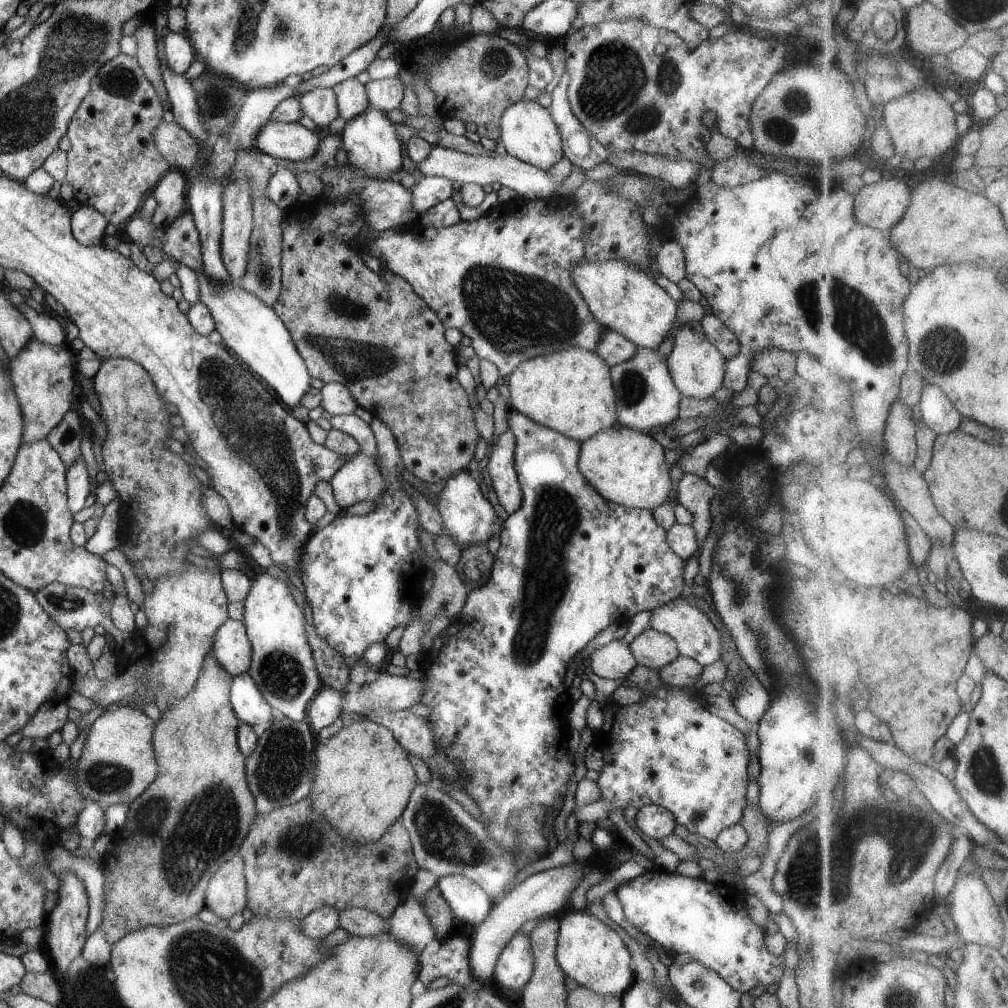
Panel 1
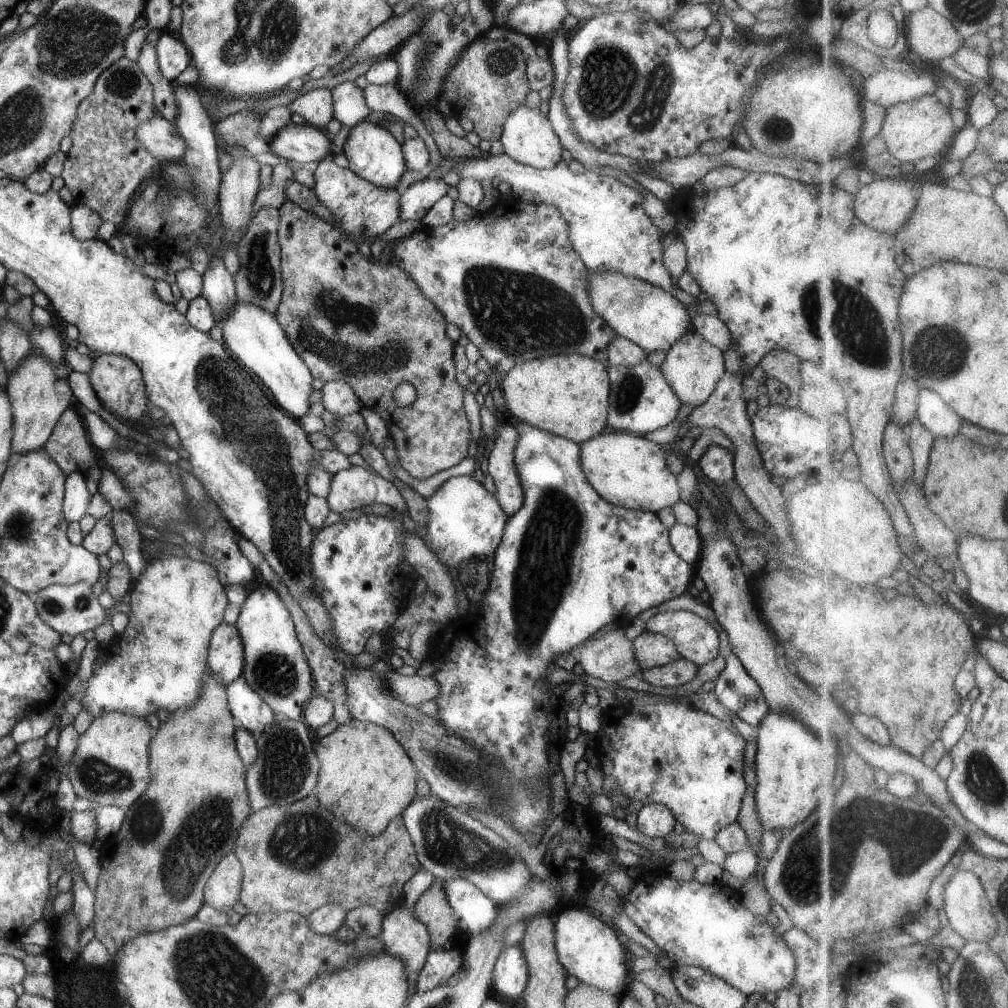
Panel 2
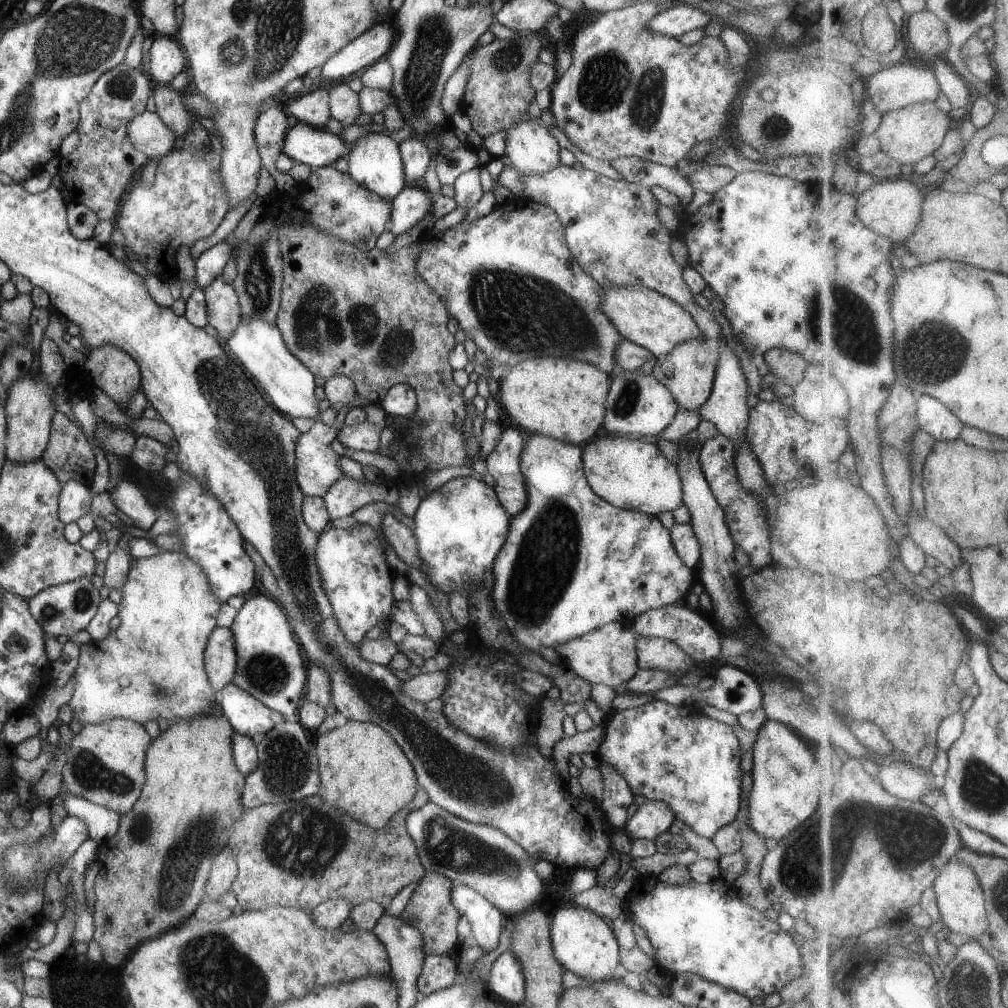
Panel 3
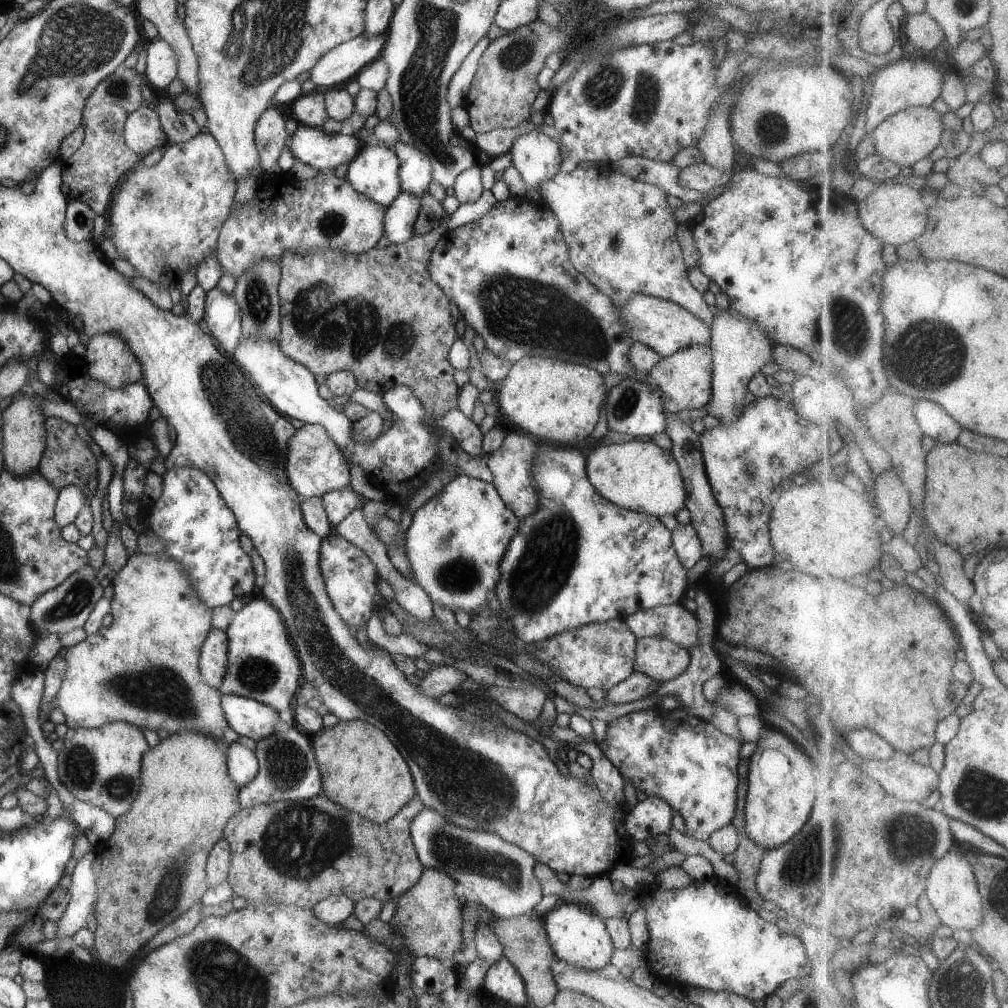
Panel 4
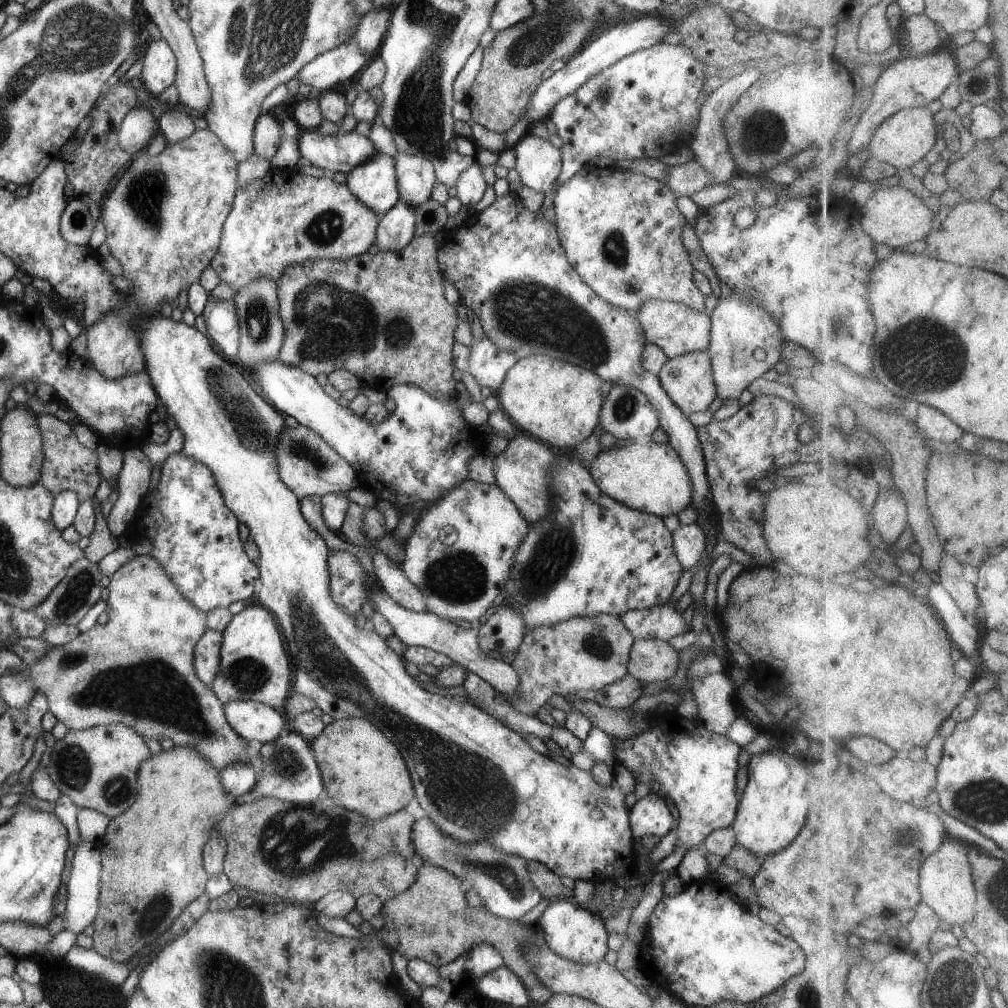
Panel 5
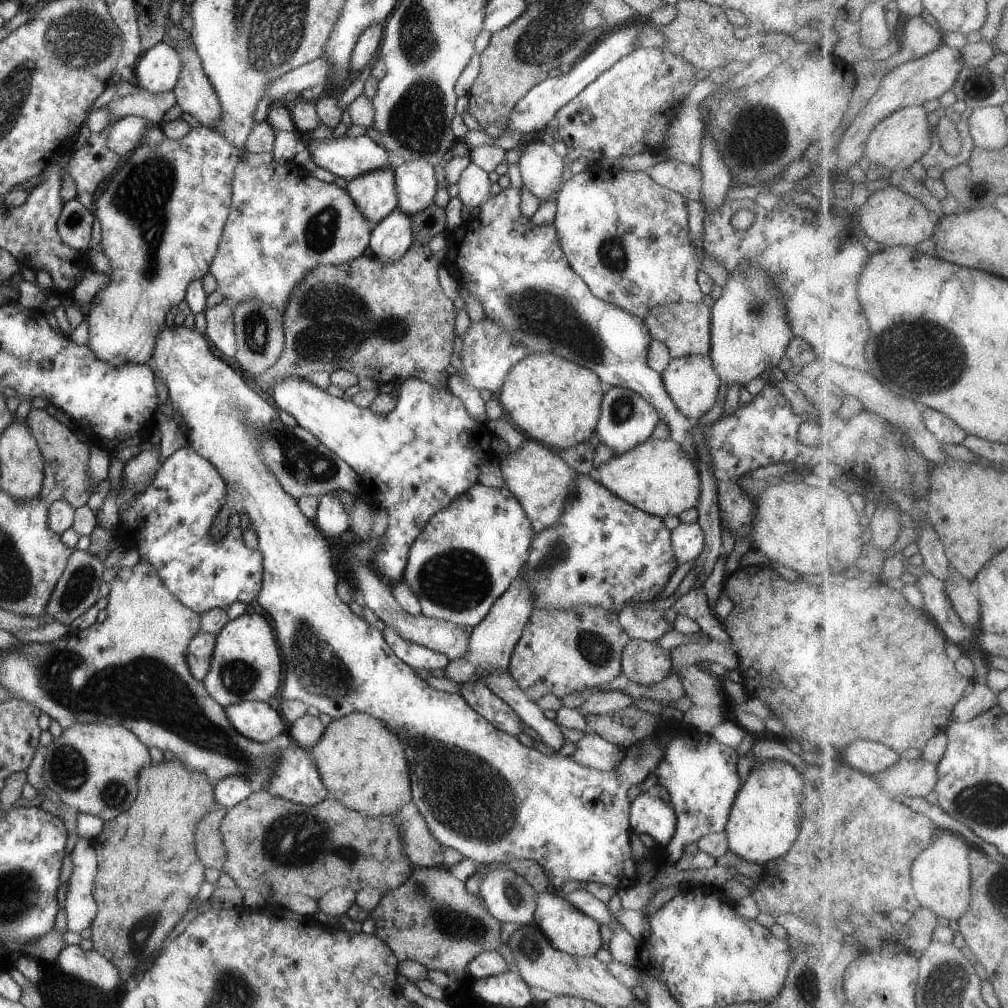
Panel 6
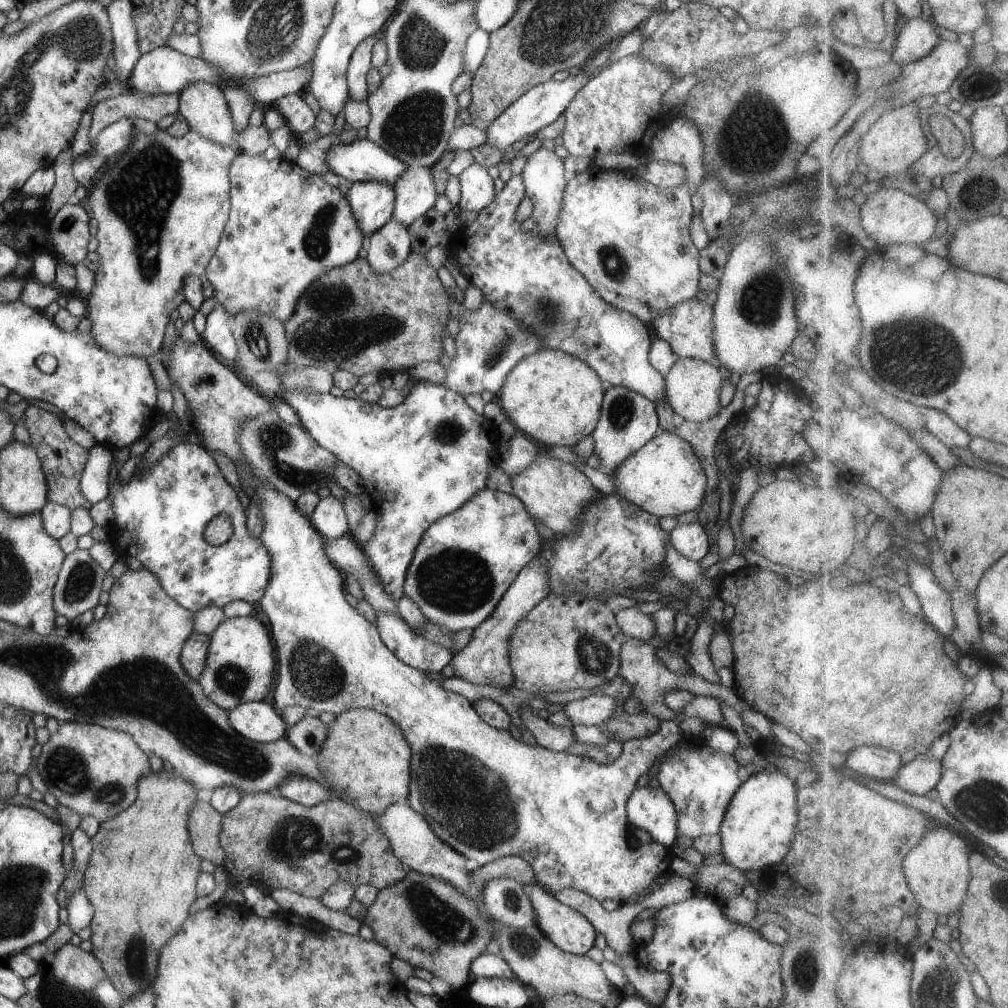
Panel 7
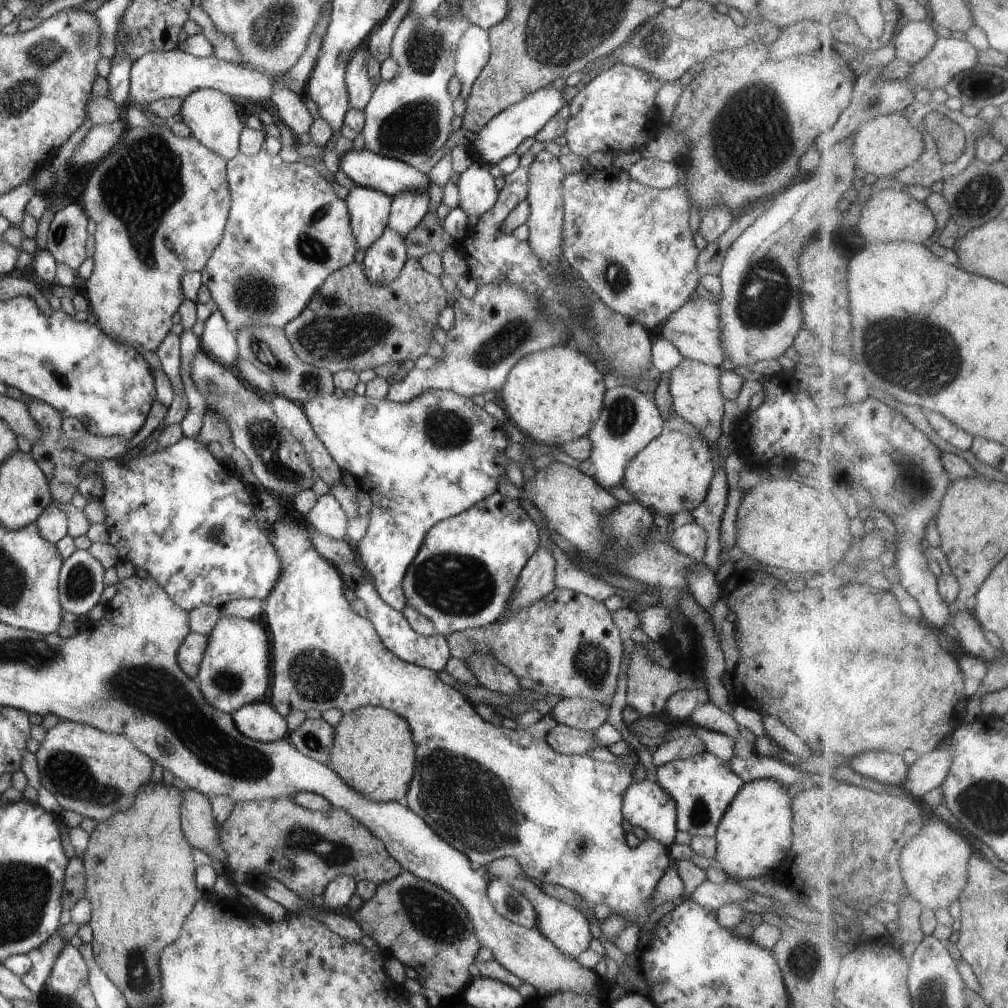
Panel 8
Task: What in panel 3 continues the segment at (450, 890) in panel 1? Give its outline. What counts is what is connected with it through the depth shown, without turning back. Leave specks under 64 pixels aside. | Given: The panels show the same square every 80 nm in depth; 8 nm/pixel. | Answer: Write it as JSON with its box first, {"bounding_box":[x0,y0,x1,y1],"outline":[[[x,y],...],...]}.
{"bounding_box":[452,884,506,953],"outline":[[[462,884],[452,890],[452,904],[458,912],[469,919],[472,935],[484,952],[490,953],[499,946],[499,938],[506,918],[498,908]]]}

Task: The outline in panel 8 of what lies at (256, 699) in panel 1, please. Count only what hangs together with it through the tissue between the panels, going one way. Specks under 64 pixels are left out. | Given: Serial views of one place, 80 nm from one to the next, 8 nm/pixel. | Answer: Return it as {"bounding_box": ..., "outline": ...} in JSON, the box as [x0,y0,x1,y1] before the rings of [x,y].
{"bounding_box":[231,701,290,743],"outline":[[[261,701],[241,706],[231,717],[236,728],[253,741],[269,743],[287,739],[290,733],[286,719],[273,706]]]}

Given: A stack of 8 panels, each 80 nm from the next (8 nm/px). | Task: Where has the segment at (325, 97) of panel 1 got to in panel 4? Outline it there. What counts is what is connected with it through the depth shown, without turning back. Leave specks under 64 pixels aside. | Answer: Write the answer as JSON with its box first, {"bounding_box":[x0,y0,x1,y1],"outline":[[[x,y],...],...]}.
{"bounding_box":[292,90,329,129],"outline":[[[315,90],[294,100],[292,102],[292,116],[299,125],[323,129],[323,125],[329,118],[324,104],[324,91]]]}

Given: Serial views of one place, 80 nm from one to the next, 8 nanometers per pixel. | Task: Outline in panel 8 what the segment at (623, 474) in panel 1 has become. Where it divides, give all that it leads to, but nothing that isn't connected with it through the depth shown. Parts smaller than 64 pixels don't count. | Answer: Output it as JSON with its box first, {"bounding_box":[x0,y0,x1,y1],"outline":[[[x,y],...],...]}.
{"bounding_box":[622,429,715,518],"outline":[[[664,429],[627,464],[622,486],[642,506],[671,518],[679,512],[692,512],[704,500],[715,473],[714,460],[715,449],[706,438]]]}

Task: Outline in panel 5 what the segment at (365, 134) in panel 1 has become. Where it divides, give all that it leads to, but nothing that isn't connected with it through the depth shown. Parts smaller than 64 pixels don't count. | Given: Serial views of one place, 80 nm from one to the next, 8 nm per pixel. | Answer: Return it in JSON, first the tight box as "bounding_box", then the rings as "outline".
{"bounding_box":[346,151,400,217],"outline":[[[378,151],[346,176],[346,186],[364,206],[381,217],[400,200],[393,158]]]}

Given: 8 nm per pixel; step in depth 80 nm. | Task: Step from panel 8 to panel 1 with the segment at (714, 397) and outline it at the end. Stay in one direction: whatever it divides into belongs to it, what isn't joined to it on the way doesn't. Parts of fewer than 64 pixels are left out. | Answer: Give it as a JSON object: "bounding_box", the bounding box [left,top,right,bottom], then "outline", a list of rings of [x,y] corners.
{"bounding_box":[667,321,727,398],"outline":[[[688,321],[675,332],[671,354],[667,357],[670,374],[674,384],[681,394],[692,398],[710,398],[723,386],[727,360],[716,348],[716,345],[707,339],[700,321]]]}

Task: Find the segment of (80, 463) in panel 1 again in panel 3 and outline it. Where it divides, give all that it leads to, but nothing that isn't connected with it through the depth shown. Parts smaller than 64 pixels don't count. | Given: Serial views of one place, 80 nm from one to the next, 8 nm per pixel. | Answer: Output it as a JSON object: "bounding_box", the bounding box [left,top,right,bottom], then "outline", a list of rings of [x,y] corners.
{"bounding_box":[58,480,92,525],"outline":[[[78,480],[63,484],[58,500],[58,518],[64,525],[76,523],[82,516],[91,513],[92,492],[89,489]]]}

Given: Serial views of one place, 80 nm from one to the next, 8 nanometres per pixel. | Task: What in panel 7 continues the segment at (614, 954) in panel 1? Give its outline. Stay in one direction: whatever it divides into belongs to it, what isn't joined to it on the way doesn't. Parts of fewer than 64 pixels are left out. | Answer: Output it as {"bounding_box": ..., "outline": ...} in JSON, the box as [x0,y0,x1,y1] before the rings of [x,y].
{"bounding_box":[524,883,598,956],"outline":[[[538,883],[524,886],[533,906],[535,924],[561,951],[582,956],[594,947],[598,932],[594,925],[582,916],[582,913],[562,904],[550,891]]]}

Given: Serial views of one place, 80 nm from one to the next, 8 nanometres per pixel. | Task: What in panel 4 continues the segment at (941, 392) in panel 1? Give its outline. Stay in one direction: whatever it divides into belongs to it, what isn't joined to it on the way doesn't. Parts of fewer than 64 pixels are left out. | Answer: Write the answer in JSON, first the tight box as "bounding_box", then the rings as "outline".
{"bounding_box":[916,400,965,444],"outline":[[[918,400],[916,414],[925,436],[934,438],[939,444],[959,443],[965,429],[962,424],[934,400]]]}

